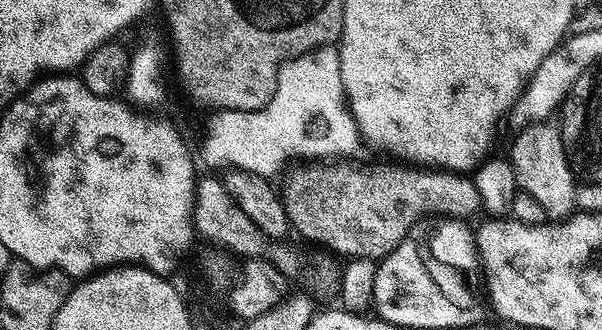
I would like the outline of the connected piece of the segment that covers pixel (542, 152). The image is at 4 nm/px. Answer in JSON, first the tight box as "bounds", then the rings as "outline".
{"bounds":[508,126,576,218],"outline":[[[550,126],[525,127],[528,129],[515,138],[508,160],[514,167],[517,187],[534,199],[543,208],[547,217],[566,218],[576,208],[576,177],[570,169],[570,163],[566,161],[561,131],[557,127],[546,127]]]}

